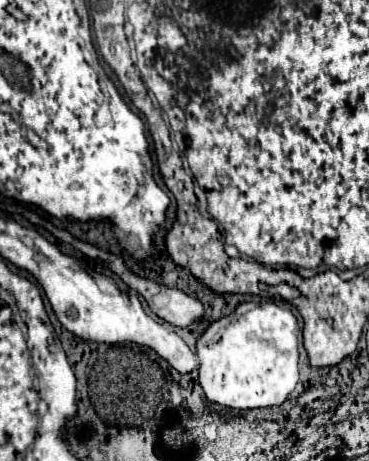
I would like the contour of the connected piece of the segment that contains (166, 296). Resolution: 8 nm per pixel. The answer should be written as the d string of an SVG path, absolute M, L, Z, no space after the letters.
M138 278L136 290L146 298L150 310L172 326L190 328L204 316L204 304L178 288L166 288L156 282Z

